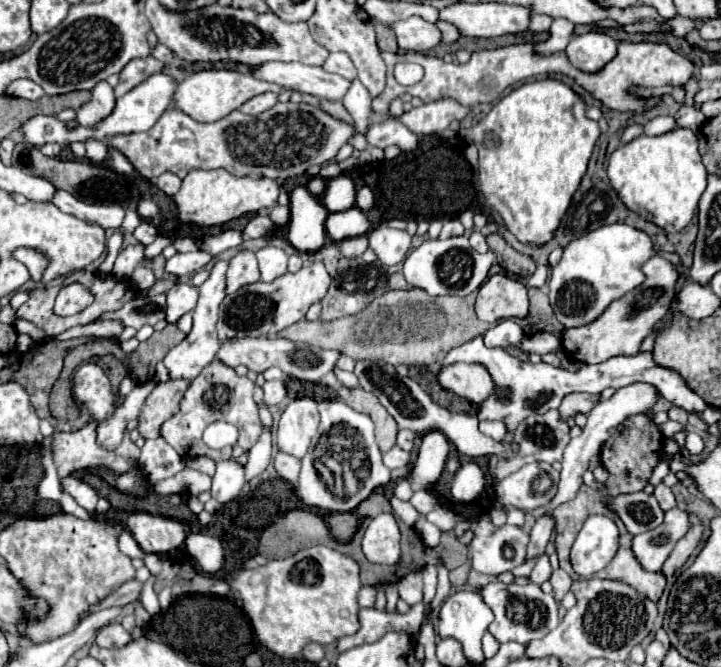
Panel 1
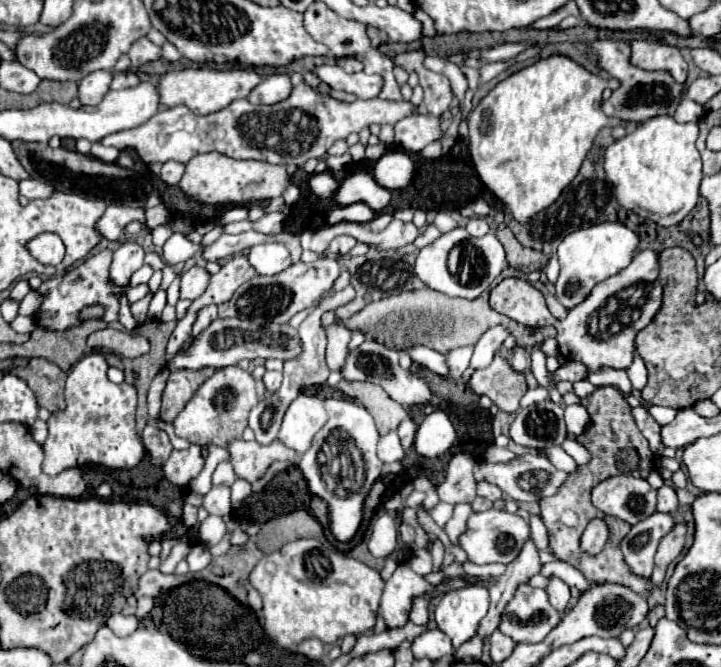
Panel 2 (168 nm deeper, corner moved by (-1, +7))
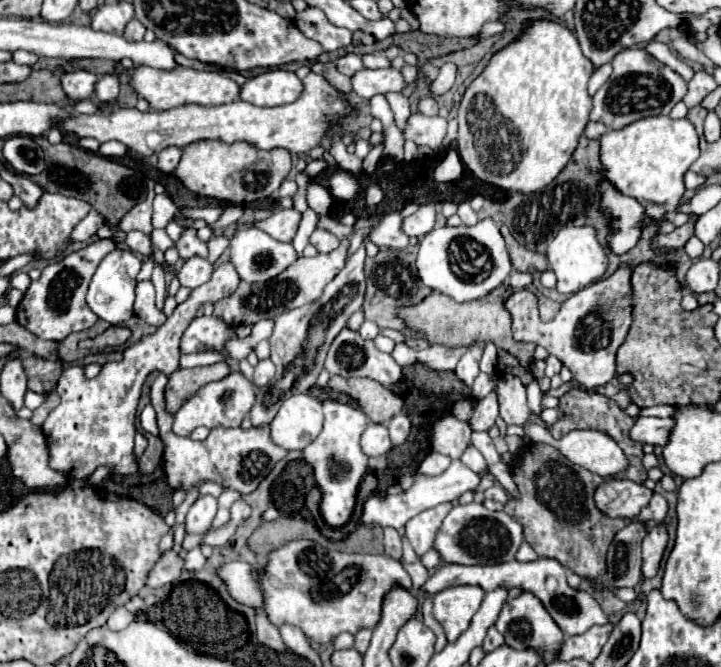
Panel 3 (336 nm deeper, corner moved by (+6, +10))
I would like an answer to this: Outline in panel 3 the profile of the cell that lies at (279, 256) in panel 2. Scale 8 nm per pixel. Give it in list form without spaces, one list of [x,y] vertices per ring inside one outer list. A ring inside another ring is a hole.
[[[244,226],[230,242],[230,262],[246,282],[266,282],[296,258],[292,244],[282,244],[254,226]]]

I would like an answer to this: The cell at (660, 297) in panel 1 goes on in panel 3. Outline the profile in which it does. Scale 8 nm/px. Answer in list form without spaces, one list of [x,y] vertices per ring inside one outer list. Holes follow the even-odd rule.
[[[622,262],[618,270],[602,278],[576,294],[572,294],[560,308],[554,320],[542,322],[538,316],[538,298],[528,288],[512,292],[504,304],[512,316],[512,334],[514,340],[532,342],[544,346],[550,354],[554,354],[564,366],[570,368],[572,380],[582,384],[586,390],[594,390],[604,386],[616,376],[616,350],[624,342],[630,324],[632,324],[632,284],[630,284],[632,268]]]

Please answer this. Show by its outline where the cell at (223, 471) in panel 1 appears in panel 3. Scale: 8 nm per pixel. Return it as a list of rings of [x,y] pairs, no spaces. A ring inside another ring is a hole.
[[[214,496],[198,498],[186,514],[186,532],[202,534],[210,530],[210,524],[216,516],[216,508],[218,508],[218,500]]]

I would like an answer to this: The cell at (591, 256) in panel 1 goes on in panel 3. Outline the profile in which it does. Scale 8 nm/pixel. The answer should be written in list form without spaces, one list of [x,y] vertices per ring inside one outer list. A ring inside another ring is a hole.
[[[566,226],[562,228],[556,238],[550,242],[548,246],[548,266],[554,270],[558,282],[556,282],[556,290],[560,294],[574,294],[586,286],[590,286],[592,282],[600,280],[604,276],[604,272],[608,270],[608,256],[604,246],[598,240],[596,228],[594,226]]]

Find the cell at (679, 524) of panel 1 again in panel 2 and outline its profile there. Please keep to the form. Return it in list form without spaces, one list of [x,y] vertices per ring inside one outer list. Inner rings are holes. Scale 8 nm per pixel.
[[[653,513],[631,527],[631,531],[621,541],[621,553],[631,573],[643,579],[651,577],[657,543],[673,529],[673,525],[673,515]]]

